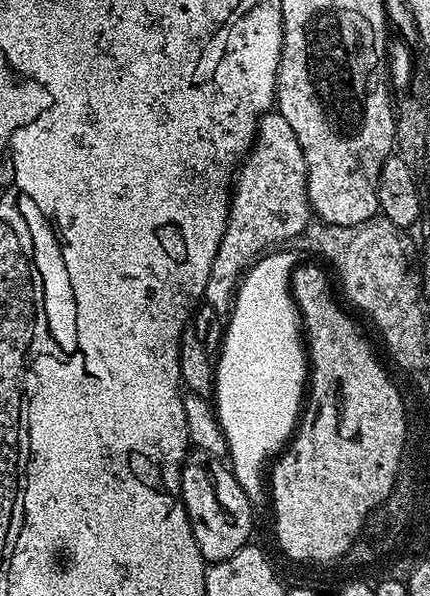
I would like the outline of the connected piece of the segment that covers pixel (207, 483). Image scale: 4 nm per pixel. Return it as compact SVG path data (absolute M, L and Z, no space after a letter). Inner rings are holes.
M200 452L186 457L181 464L181 501L185 504L191 532L195 532L199 552L206 563L227 560L235 556L239 548L250 545L255 506L243 492L239 480L235 480L232 469L222 459Z

